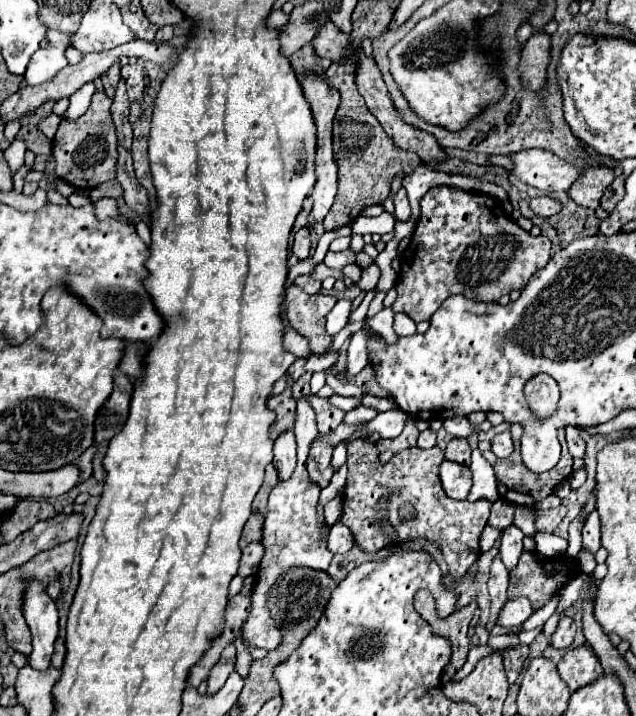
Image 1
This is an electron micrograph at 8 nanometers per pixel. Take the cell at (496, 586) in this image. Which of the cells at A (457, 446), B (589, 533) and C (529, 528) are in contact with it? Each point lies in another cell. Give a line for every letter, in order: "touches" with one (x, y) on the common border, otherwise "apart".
A: apart
B: apart
C: apart

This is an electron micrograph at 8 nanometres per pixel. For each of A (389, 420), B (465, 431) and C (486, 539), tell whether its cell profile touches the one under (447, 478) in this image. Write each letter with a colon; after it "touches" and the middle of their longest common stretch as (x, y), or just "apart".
A: apart
B: apart
C: apart

